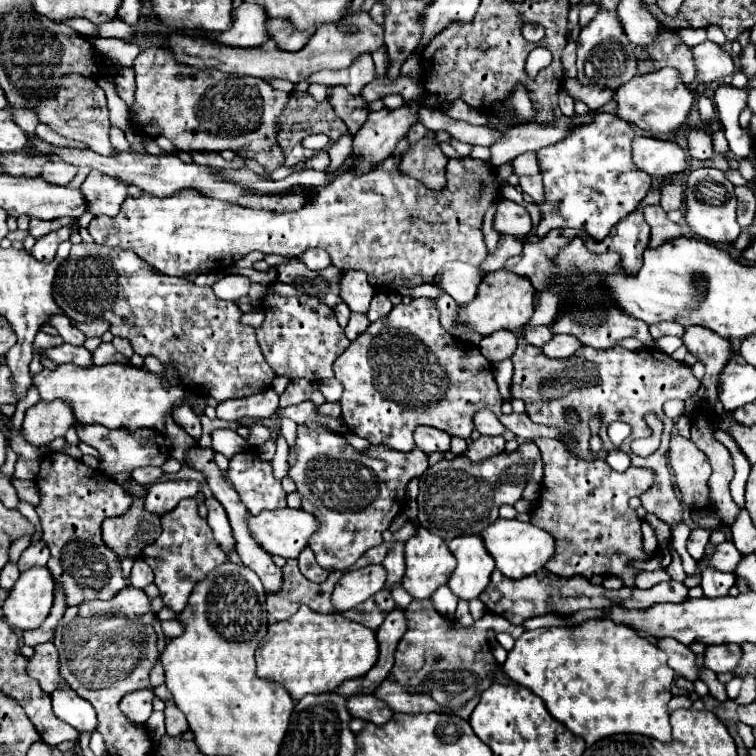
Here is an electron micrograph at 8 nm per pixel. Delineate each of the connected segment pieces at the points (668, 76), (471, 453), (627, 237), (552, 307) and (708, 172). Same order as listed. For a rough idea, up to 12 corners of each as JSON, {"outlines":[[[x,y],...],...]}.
{"outlines":[[[676,69],[616,91],[620,119],[658,135],[686,121],[694,93]],[[480,435],[466,449],[470,461],[484,461],[504,451],[504,439]],[[642,213],[624,217],[604,241],[582,237],[590,253],[618,253],[632,275],[648,249]],[[550,291],[536,293],[536,311],[530,325],[548,325],[558,311]],[[724,171],[686,177],[686,223],[710,243],[730,245],[736,221],[734,185]]]}

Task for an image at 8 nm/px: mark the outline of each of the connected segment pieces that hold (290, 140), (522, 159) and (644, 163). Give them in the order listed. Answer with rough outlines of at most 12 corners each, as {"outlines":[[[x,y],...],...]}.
{"outlines":[[[292,93],[280,115],[286,165],[312,159],[304,137],[326,133],[330,145],[346,125],[310,93]],[[536,153],[514,159],[516,175],[540,175]],[[634,137],[634,165],[656,179],[688,169],[674,141]]]}

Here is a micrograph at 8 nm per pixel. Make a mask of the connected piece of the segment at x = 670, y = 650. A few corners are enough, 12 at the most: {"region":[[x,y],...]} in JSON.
{"region":[[670,637],[658,641],[668,665],[684,679],[698,681],[696,655]]}

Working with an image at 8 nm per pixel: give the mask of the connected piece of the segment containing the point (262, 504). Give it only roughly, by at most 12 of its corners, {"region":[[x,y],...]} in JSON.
{"region":[[256,449],[236,453],[224,477],[250,513],[286,507]]}

